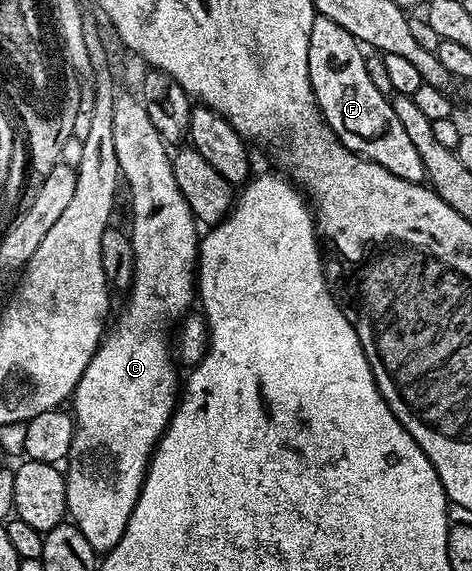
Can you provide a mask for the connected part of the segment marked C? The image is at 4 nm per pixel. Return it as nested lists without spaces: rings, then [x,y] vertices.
[[[118,93],[114,99],[112,133],[115,134],[116,158],[125,190],[126,187],[130,190],[130,209],[134,213],[134,224],[128,227],[134,250],[134,279],[128,288],[130,300],[127,301],[114,332],[112,327],[98,344],[92,361],[88,361],[88,369],[84,369],[74,390],[74,436],[68,462],[64,467],[66,514],[69,522],[78,527],[84,537],[88,537],[88,545],[92,545],[92,549],[99,553],[110,551],[118,544],[120,537],[124,537],[128,517],[132,517],[132,509],[142,491],[150,457],[178,406],[180,375],[178,379],[178,371],[174,368],[176,359],[172,354],[171,344],[166,344],[166,339],[162,336],[162,326],[173,319],[173,323],[181,320],[191,310],[190,302],[195,302],[200,242],[199,224],[188,201],[184,201],[184,193],[180,193],[180,185],[176,185],[176,173],[172,173],[171,152],[160,133],[156,133],[152,120],[148,118],[146,106],[137,94]]]

